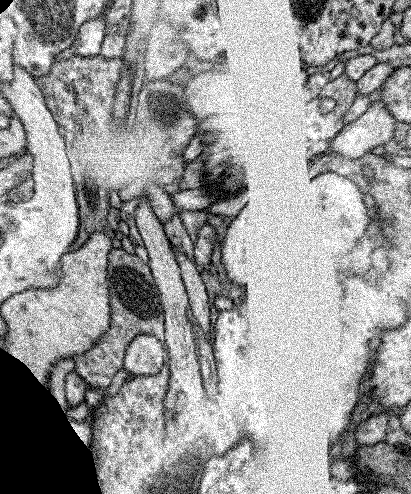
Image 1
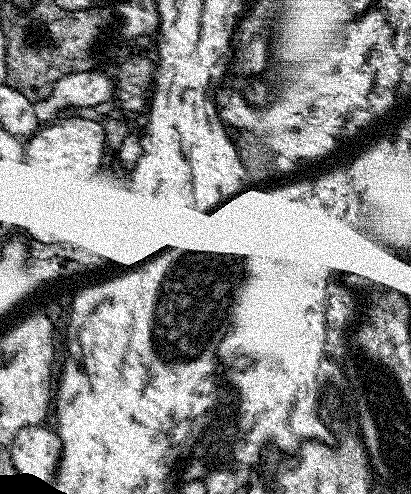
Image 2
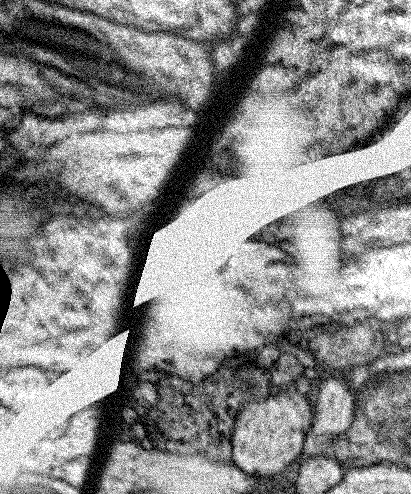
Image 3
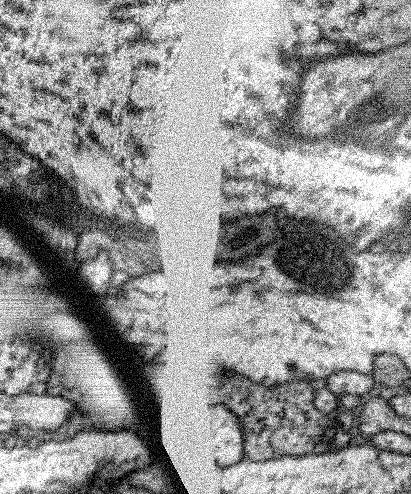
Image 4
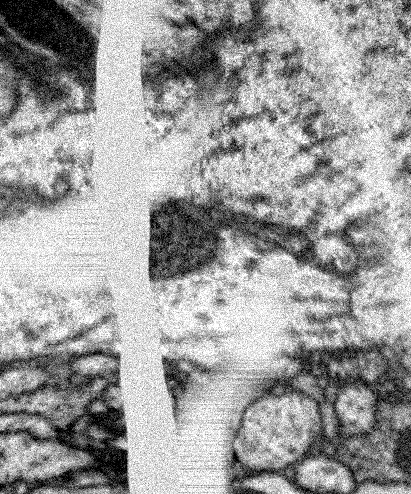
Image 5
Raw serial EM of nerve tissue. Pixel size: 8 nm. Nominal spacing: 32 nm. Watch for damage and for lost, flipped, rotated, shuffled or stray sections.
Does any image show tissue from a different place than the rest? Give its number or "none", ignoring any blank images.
1

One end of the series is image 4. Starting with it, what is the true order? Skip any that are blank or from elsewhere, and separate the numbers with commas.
4, 3, 2, 5

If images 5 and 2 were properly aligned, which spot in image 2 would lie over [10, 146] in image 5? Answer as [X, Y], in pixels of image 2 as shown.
[272, 429]

